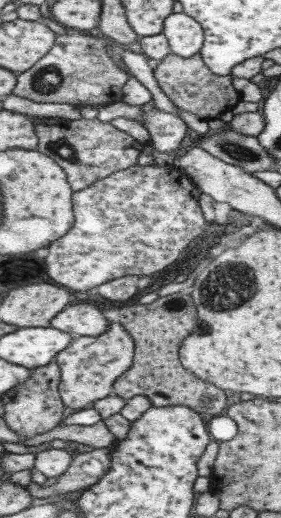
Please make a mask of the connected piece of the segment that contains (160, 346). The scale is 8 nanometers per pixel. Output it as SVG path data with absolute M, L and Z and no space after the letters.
M169 294L149 304L137 303L120 308L117 313L119 318L116 320L129 332L134 347L131 366L115 379L111 385L112 394L123 399L137 395L145 396L155 408L181 404L201 414L223 413L226 408L225 391L218 390L207 381L187 372L178 358L181 339L193 330L195 306L189 296L189 294Z

